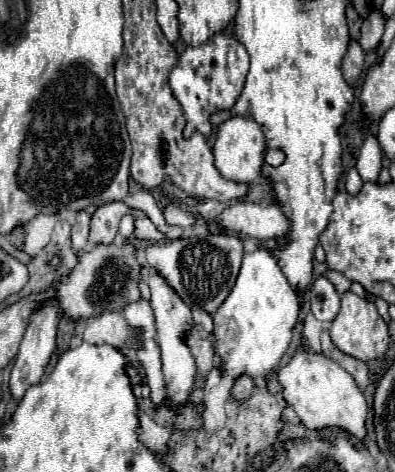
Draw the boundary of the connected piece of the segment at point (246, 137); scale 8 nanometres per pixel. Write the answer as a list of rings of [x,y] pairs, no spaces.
[[[233,116],[227,122],[223,122],[211,144],[215,168],[219,170],[219,174],[225,180],[245,182],[245,184],[249,184],[251,180],[255,180],[261,174],[261,166],[265,160],[271,166],[279,166],[285,160],[281,150],[271,150],[267,156],[263,156],[265,148],[267,148],[267,142],[265,142],[265,134],[261,134],[261,126],[257,126],[257,122],[253,122],[251,118],[241,118],[241,116]]]

